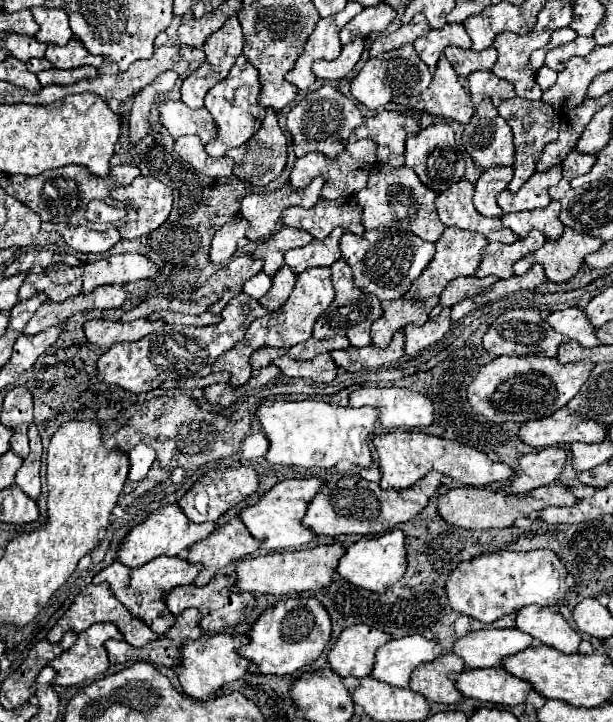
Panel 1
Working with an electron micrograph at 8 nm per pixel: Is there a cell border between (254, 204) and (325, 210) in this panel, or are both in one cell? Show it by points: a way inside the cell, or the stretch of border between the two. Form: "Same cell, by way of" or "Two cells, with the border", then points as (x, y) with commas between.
Two cells, with the border (281, 225), (280, 220), (285, 209), (294, 206), (311, 208), (322, 198)

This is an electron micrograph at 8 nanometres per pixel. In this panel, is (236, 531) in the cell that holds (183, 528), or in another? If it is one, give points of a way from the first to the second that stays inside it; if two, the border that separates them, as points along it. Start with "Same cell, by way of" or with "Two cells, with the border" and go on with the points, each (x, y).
Two cells, with the border (184, 555), (186, 550), (191, 548), (191, 545), (207, 539), (216, 526)

